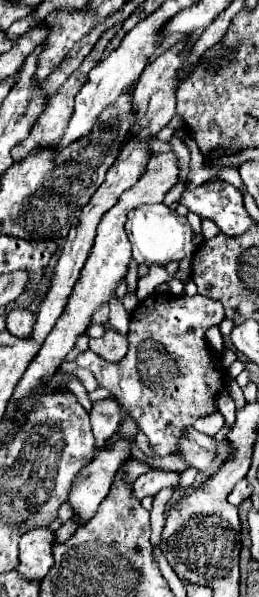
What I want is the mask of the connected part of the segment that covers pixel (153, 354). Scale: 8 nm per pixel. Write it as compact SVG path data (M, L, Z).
M152 293L132 313L128 329L130 349L122 361L108 363L86 351L76 363L94 373L98 385L108 389L146 433L152 451L158 457L166 457L176 453L176 441L180 441L186 427L198 417L216 411L216 397L224 391L224 373L220 359L212 357L204 341L204 333L222 319L224 307L220 301L202 295L176 297L170 293Z

